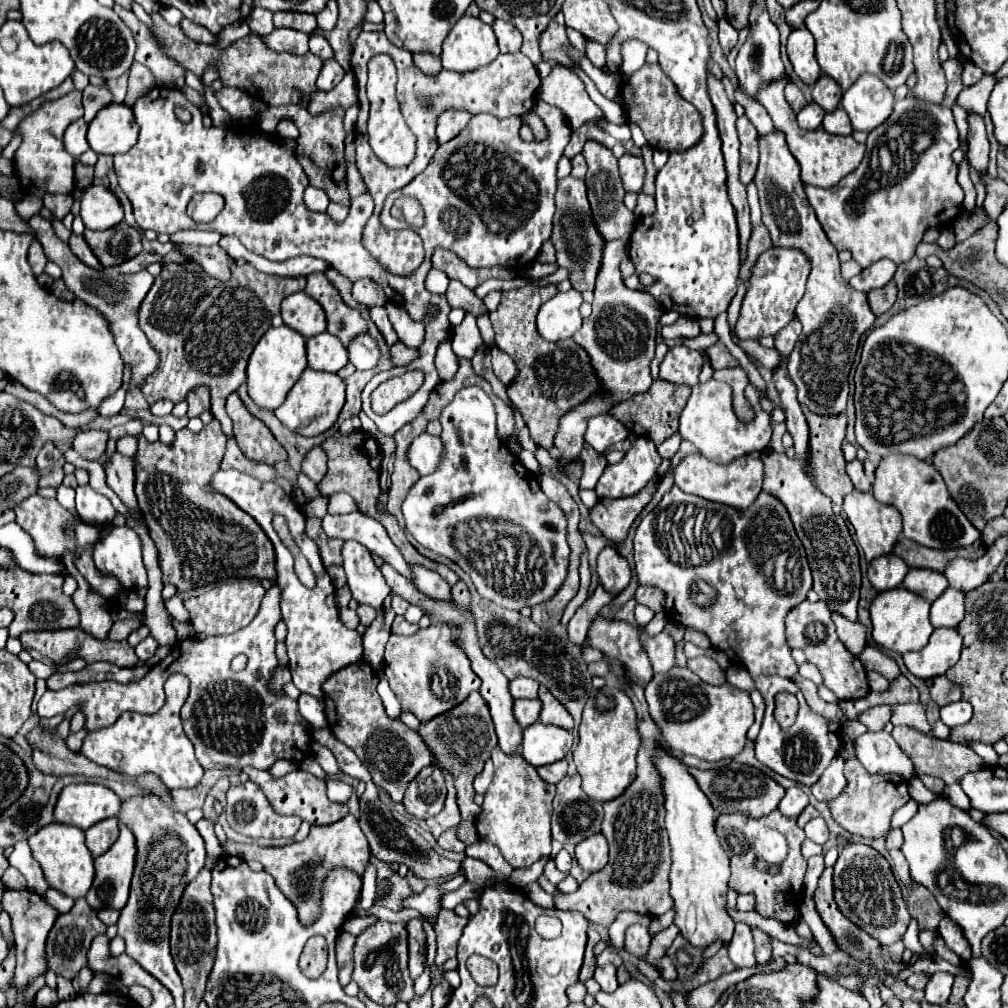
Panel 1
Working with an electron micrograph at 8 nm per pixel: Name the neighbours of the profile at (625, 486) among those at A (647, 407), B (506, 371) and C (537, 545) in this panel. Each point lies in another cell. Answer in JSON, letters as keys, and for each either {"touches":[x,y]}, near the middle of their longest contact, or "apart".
{"A":{"touches":[648,439]},"B":"apart","C":"apart"}

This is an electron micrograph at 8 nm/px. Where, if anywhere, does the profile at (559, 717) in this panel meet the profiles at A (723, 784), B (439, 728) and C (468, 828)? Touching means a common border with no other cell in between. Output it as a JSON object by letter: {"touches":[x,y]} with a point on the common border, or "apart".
{"A":"apart","B":"apart","C":"apart"}

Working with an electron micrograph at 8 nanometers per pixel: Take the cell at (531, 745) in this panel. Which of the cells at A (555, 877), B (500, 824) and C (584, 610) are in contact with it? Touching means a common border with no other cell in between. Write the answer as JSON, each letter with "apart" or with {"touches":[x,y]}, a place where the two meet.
{"A":"apart","B":{"touches":[526,760]},"C":"apart"}

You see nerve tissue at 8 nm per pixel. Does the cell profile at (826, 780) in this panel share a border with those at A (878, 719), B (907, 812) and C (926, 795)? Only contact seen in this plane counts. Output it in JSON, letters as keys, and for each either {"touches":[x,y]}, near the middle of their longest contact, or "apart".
{"A":"apart","B":"apart","C":"apart"}

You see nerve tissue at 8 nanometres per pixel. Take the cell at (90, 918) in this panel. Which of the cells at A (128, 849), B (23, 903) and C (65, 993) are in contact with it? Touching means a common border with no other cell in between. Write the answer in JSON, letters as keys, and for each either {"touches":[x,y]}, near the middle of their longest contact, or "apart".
{"A":{"touches":[90,904]},"B":{"touches":[45,942]},"C":{"touches":[64,977]}}

